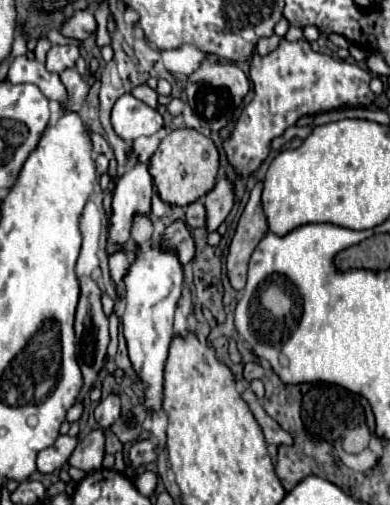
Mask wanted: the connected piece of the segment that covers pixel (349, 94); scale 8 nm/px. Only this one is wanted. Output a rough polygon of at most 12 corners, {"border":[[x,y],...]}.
{"border":[[304,39],[254,53],[228,161],[256,171],[300,117],[374,101],[366,69]]}

